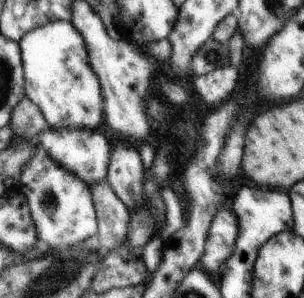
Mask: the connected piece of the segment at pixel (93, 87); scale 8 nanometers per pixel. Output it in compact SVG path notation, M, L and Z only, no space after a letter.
M56 20L34 28L19 41L25 95L42 110L49 127L104 128L101 85L89 62L86 42L72 22Z

